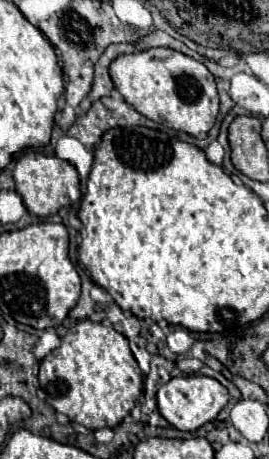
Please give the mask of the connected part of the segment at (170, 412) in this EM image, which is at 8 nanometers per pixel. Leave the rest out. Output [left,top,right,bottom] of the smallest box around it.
[157,375,229,431]

